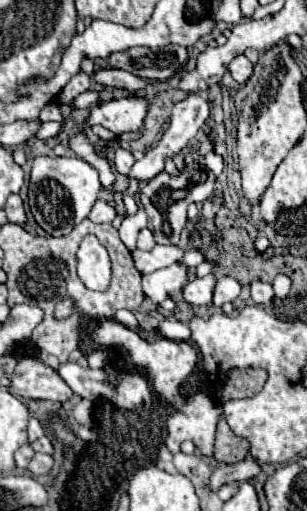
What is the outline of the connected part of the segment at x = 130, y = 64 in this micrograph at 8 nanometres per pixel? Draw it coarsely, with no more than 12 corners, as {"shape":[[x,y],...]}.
{"shape":[[182,45],[160,53],[132,47],[108,57],[124,69],[150,81],[170,79],[188,61]]}

